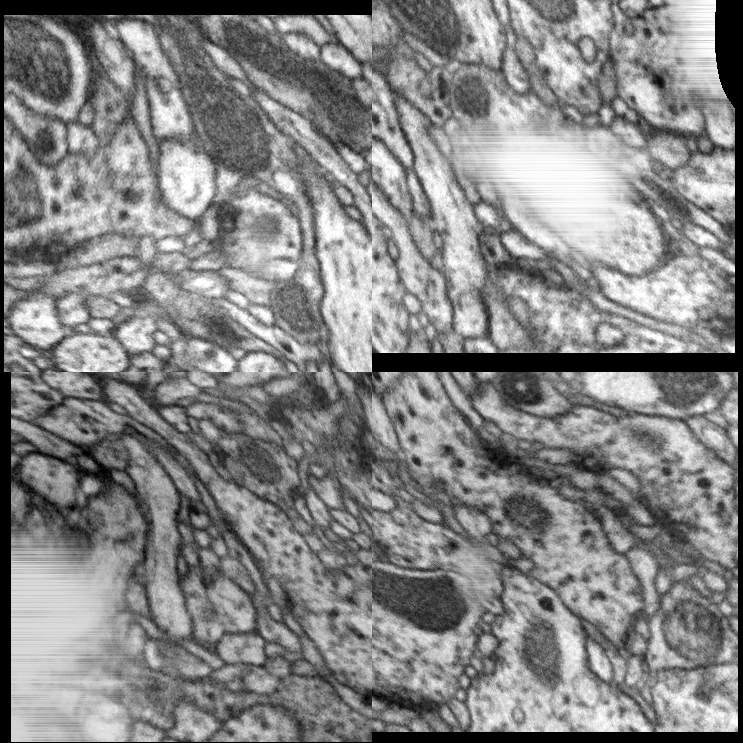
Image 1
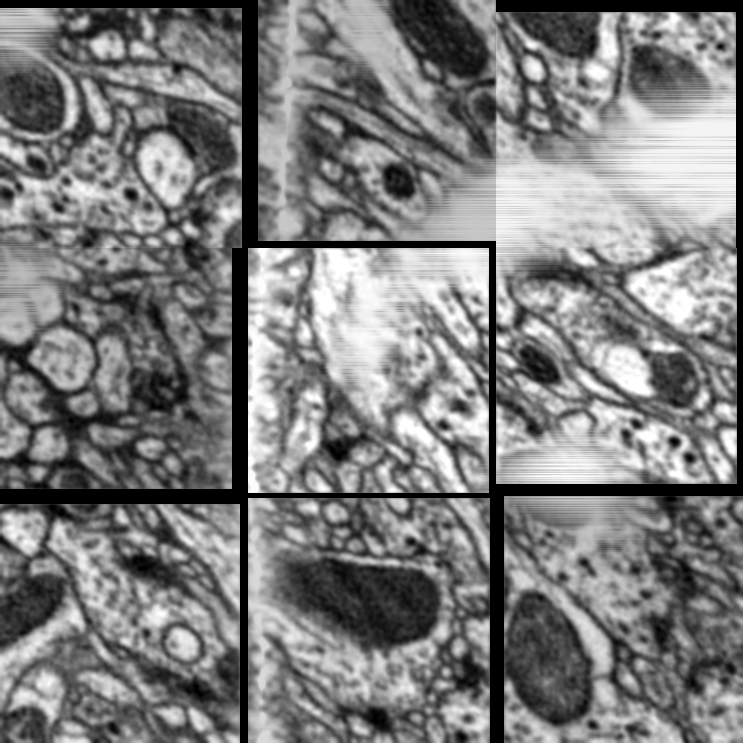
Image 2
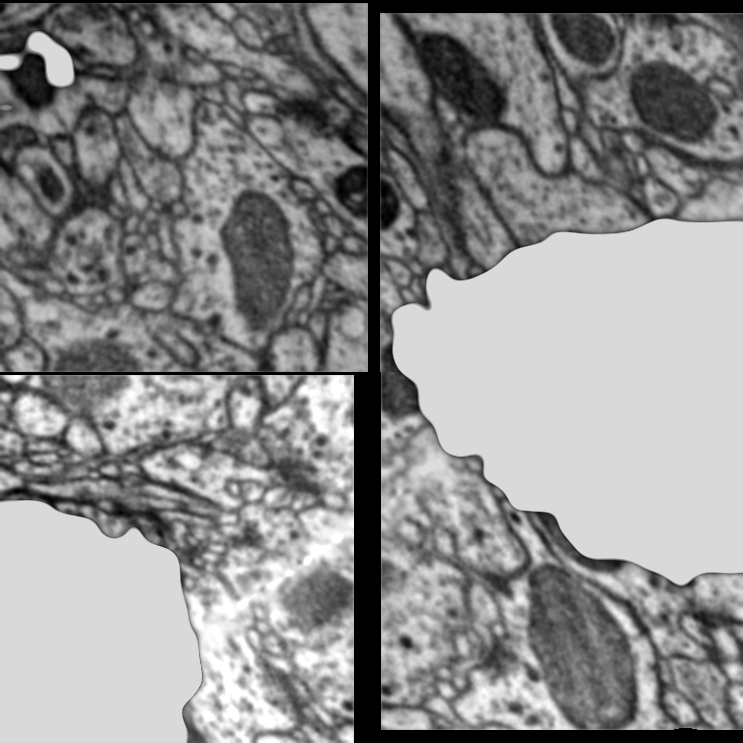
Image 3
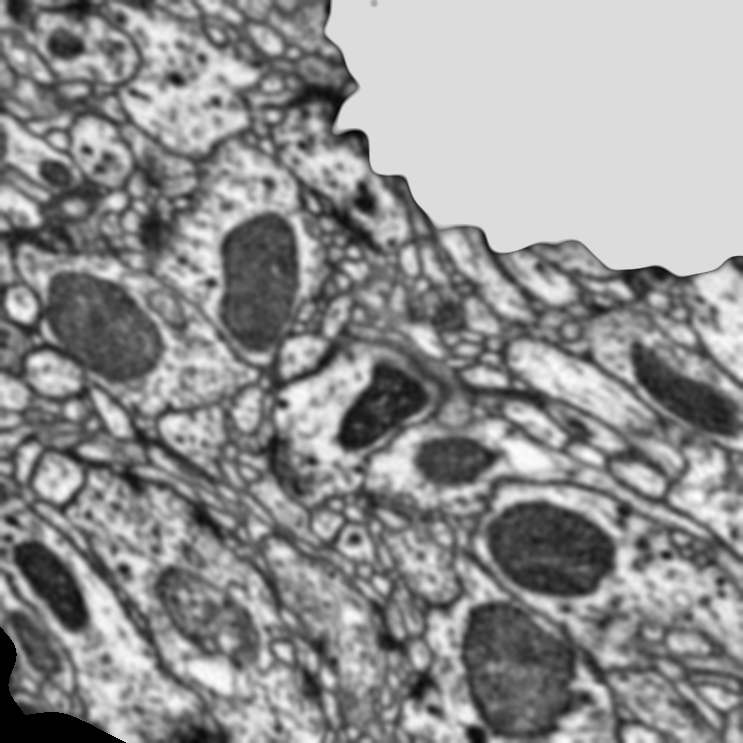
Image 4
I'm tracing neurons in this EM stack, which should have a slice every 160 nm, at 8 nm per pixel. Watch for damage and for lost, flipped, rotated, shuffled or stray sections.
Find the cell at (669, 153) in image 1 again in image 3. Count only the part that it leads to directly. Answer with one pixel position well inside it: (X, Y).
(680, 176)

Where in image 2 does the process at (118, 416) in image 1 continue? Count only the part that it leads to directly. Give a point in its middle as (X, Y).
(51, 446)

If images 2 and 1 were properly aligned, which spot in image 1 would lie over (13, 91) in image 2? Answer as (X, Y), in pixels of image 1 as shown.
(36, 63)

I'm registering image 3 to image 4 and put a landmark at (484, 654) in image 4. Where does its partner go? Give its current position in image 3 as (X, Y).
(560, 629)

